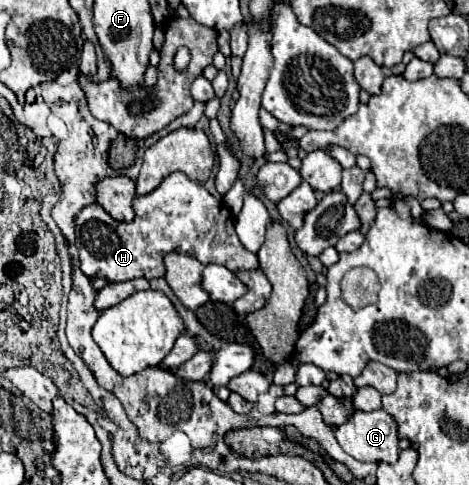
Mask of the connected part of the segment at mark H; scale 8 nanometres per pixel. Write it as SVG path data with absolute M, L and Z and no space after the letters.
M175 171L171 173L153 193L137 197L135 201L135 219L131 223L117 221L109 213L105 213L99 205L85 207L77 219L77 249L79 249L79 267L87 277L105 277L107 281L129 281L137 277L153 279L165 275L163 265L163 251L177 251L199 257L205 265L219 263L225 265L231 271L253 271L259 269L259 261L253 253L249 253L237 239L235 227L231 221L231 211L227 205L223 205L219 199L215 199L203 185L191 181L187 175Z

